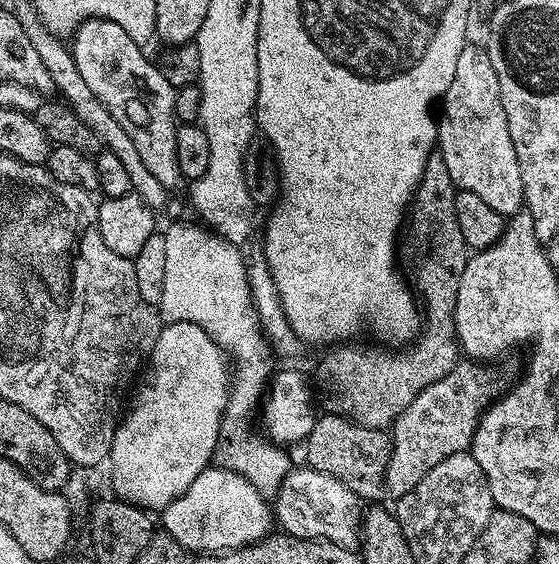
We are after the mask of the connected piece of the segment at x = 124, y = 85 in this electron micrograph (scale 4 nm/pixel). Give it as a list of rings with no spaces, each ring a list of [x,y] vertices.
[[[86,19],[72,36],[72,50],[80,77],[92,88],[92,93],[104,101],[104,109],[116,117],[116,122],[132,137],[144,165],[152,177],[167,189],[183,182],[176,161],[176,118],[174,96],[176,88],[164,81],[157,62],[146,60],[143,48],[116,21]]]

